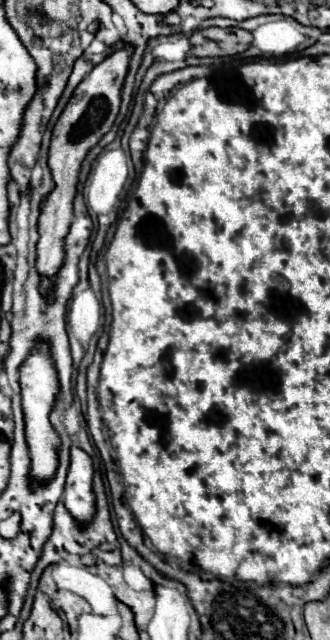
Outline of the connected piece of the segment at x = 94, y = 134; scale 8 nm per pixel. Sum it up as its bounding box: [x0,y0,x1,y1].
[36,46,132,292]

